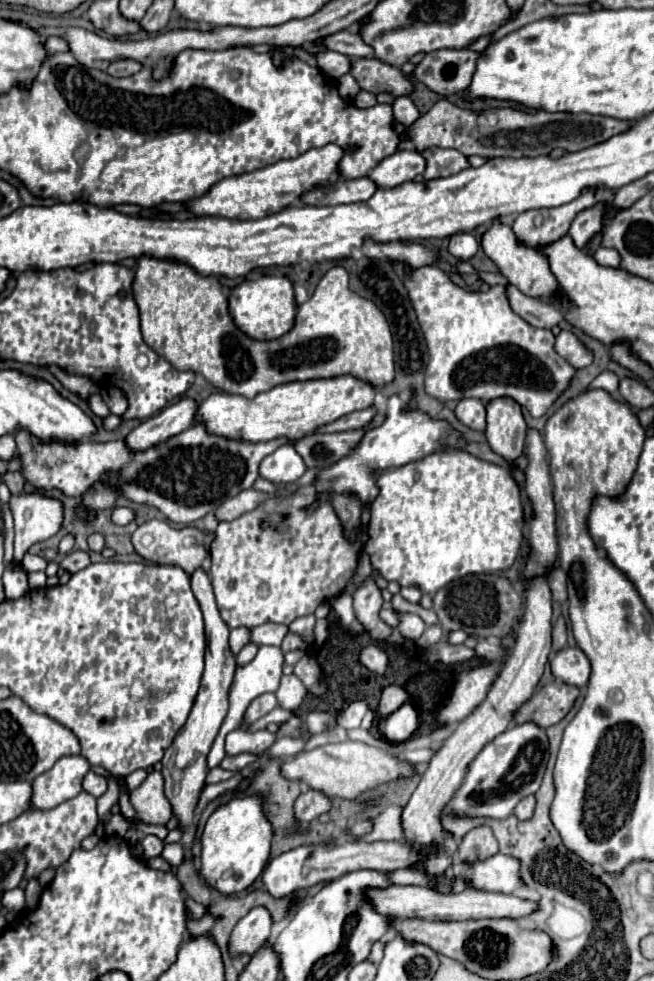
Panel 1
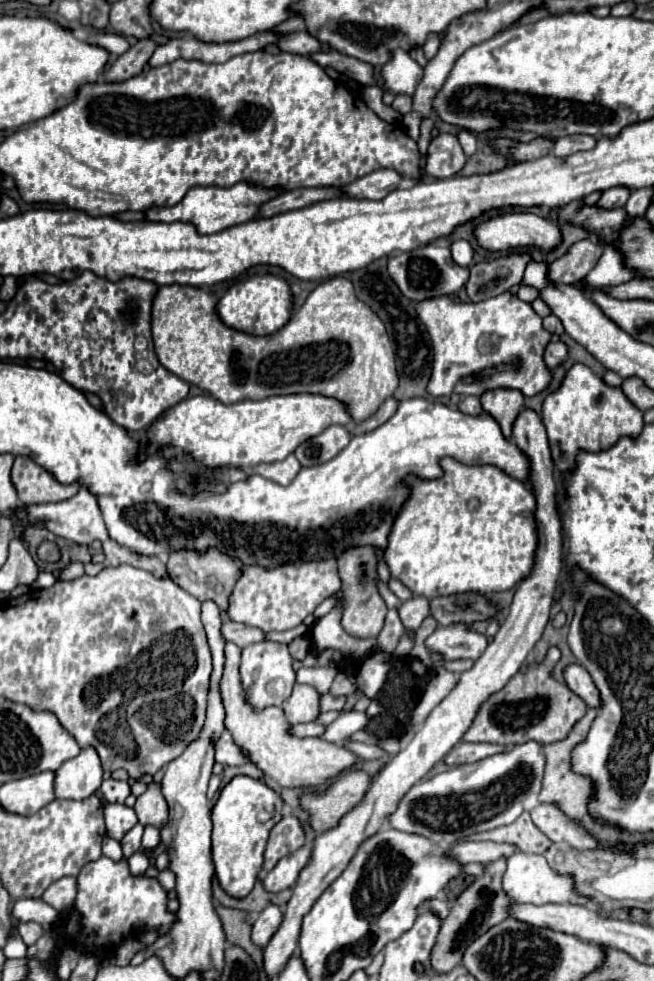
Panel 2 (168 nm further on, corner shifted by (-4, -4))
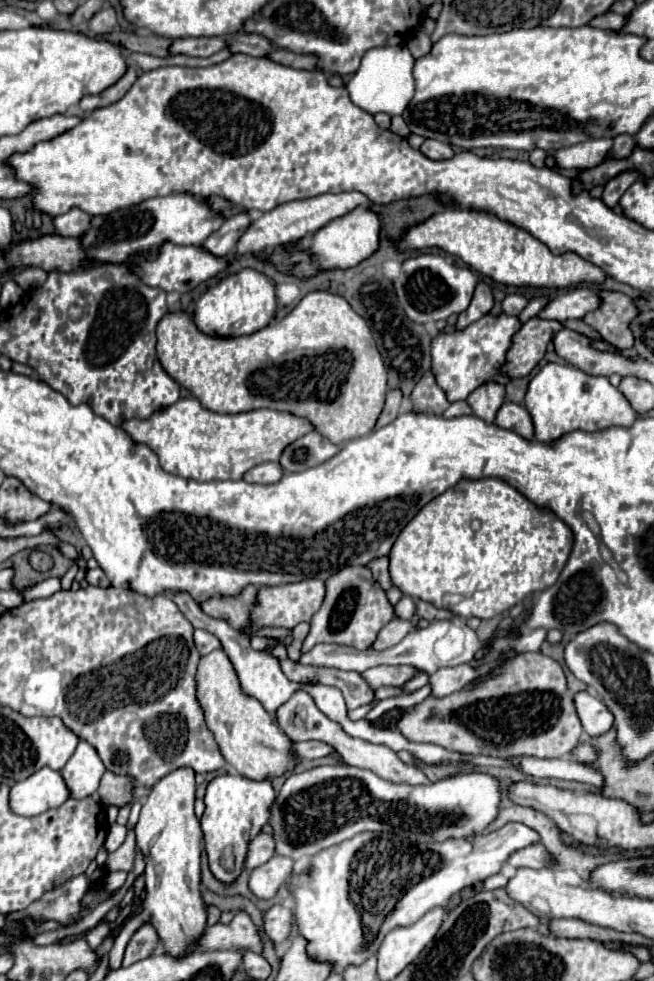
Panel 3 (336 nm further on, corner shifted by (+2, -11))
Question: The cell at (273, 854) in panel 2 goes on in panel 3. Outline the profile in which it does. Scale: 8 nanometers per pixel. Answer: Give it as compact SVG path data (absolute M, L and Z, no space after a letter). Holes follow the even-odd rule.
M260 833L248 847L248 857L246 857L246 869L256 869L264 865L268 859L274 857L276 841L272 839L270 833Z

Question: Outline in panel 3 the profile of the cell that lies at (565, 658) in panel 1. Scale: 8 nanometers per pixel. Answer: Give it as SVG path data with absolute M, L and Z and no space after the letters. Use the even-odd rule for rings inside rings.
M578 691L574 695L574 705L576 705L578 717L582 721L582 727L588 735L596 737L596 735L606 733L612 727L612 723L614 723L612 713L606 709L602 699L596 697L594 693Z

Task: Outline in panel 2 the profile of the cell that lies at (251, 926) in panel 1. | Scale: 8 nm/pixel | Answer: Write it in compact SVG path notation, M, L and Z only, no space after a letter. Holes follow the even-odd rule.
M272 904L266 910L262 910L258 920L254 922L254 928L252 928L254 944L266 946L270 942L270 938L276 934L280 924L282 924L282 910L280 910L280 906Z

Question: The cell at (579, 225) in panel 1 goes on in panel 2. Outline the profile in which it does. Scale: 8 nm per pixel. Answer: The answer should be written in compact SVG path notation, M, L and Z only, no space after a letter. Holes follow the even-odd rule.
M608 188L602 192L602 198L598 204L606 204L606 208L622 208L626 204L630 196L630 190L628 188Z

